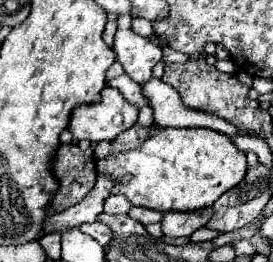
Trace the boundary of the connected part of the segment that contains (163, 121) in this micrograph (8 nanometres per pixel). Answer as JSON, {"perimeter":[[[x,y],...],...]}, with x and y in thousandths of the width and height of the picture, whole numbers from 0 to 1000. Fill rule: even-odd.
{"perimeter":[[[575,298],[538,305],[538,321],[516,321],[516,351],[546,382],[568,473],[590,489],[736,481],[736,489],[773,489],[788,504],[832,511],[839,527],[912,511],[912,504],[868,489],[861,473],[846,473],[846,466],[832,466],[788,435],[729,427],[714,412],[685,412],[670,397],[656,351],[641,351],[641,336],[626,336],[597,305],[575,305]]]}

